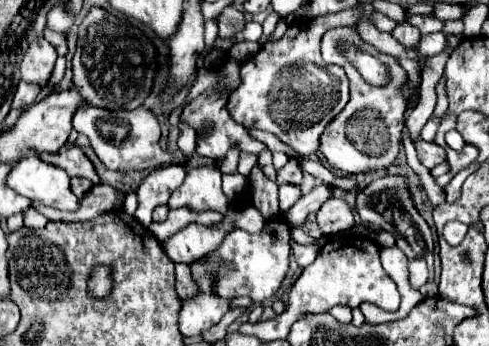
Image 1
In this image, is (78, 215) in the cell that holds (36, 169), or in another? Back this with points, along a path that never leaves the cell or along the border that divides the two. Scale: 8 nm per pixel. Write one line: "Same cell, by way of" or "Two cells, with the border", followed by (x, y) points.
Two cells, with the border (31, 200), (38, 200), (41, 204), (52, 207), (54, 210), (74, 212), (80, 207), (79, 198)

